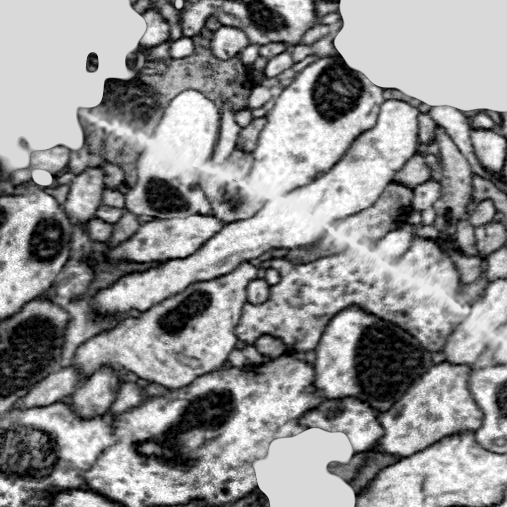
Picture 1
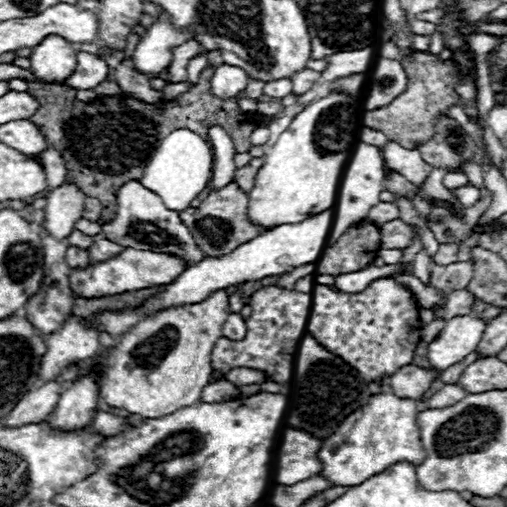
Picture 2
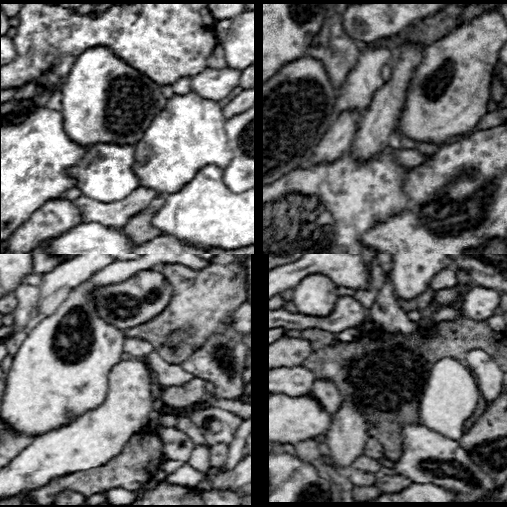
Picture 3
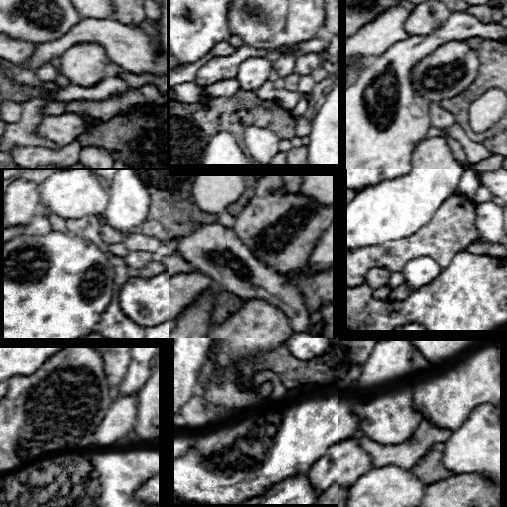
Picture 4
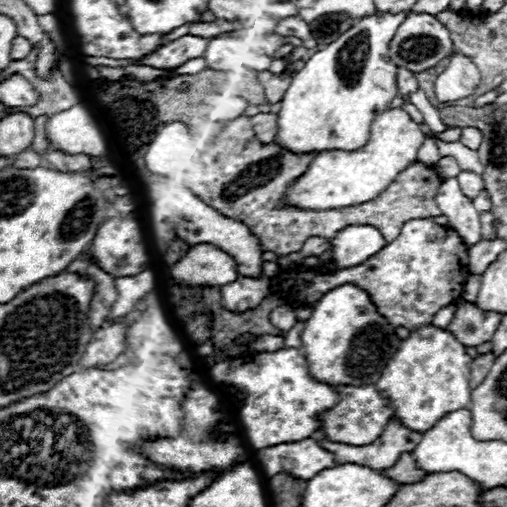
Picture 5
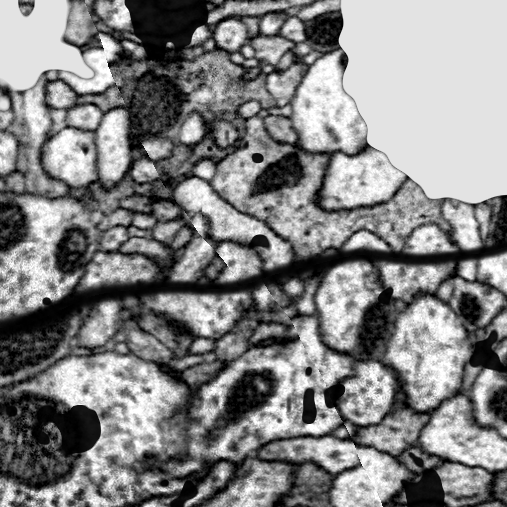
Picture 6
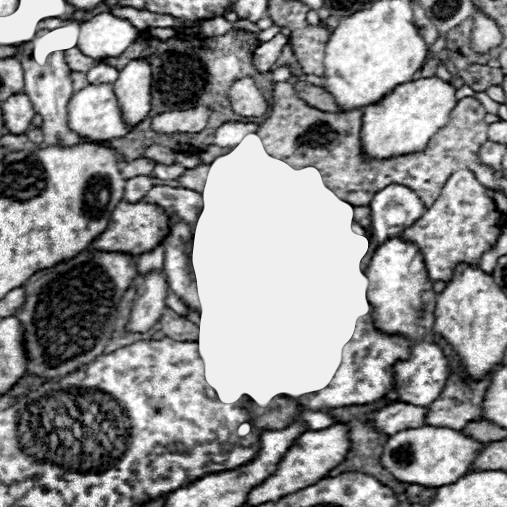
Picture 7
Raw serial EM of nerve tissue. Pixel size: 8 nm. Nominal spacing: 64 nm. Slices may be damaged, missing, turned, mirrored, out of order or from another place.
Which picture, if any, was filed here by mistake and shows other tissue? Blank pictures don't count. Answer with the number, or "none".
none

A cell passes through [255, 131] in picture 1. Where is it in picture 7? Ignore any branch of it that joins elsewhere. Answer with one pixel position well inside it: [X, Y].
[319, 98]

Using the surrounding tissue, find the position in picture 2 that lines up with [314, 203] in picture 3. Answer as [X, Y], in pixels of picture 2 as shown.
[17, 457]

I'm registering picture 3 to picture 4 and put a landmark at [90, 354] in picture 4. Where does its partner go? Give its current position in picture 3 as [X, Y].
[319, 62]

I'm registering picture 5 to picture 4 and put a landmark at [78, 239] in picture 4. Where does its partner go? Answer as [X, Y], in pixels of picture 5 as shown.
[65, 180]

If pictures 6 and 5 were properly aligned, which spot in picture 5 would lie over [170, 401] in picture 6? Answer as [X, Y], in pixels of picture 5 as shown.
[189, 388]

